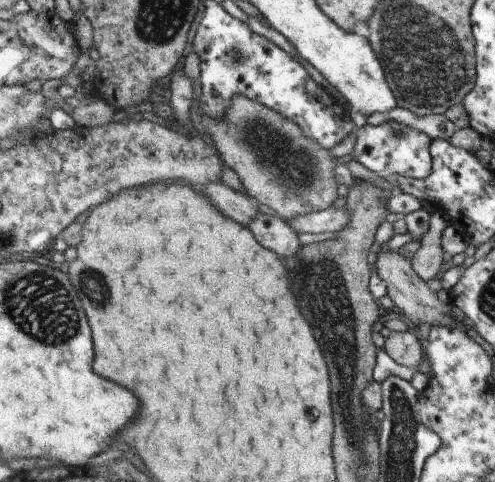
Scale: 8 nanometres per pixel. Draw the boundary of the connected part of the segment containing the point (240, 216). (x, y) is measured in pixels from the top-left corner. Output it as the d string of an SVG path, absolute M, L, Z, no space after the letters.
M212 183L206 187L206 194L226 216L236 218L244 226L249 227L261 215L260 202L247 191L241 192L226 183Z

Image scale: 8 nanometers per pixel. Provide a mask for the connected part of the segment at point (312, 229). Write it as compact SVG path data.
M327 208L321 211L314 211L309 215L300 215L290 224L298 234L322 234L322 232L341 231L349 222L351 216L344 208Z

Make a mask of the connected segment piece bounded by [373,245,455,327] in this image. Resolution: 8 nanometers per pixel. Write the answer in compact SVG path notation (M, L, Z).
M384 245L376 254L376 262L373 267L377 270L378 276L384 280L388 296L395 306L403 310L404 318L409 322L411 320L414 324L428 322L431 326L444 325L450 327L454 325L455 317L449 313L451 305L447 298L443 294L436 294L428 287L426 282L416 274L409 258L397 250L388 249Z

